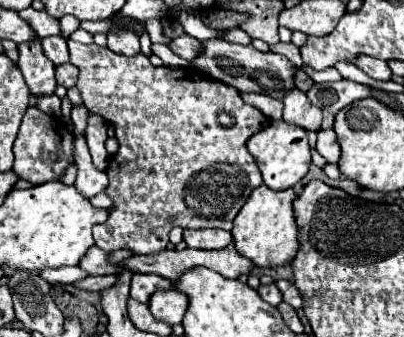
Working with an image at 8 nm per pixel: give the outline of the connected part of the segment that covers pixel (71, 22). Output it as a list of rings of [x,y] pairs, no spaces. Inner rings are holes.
[[[65,16],[59,20],[59,24],[61,24],[61,36],[63,38],[69,38],[79,28],[79,20],[75,16]]]

